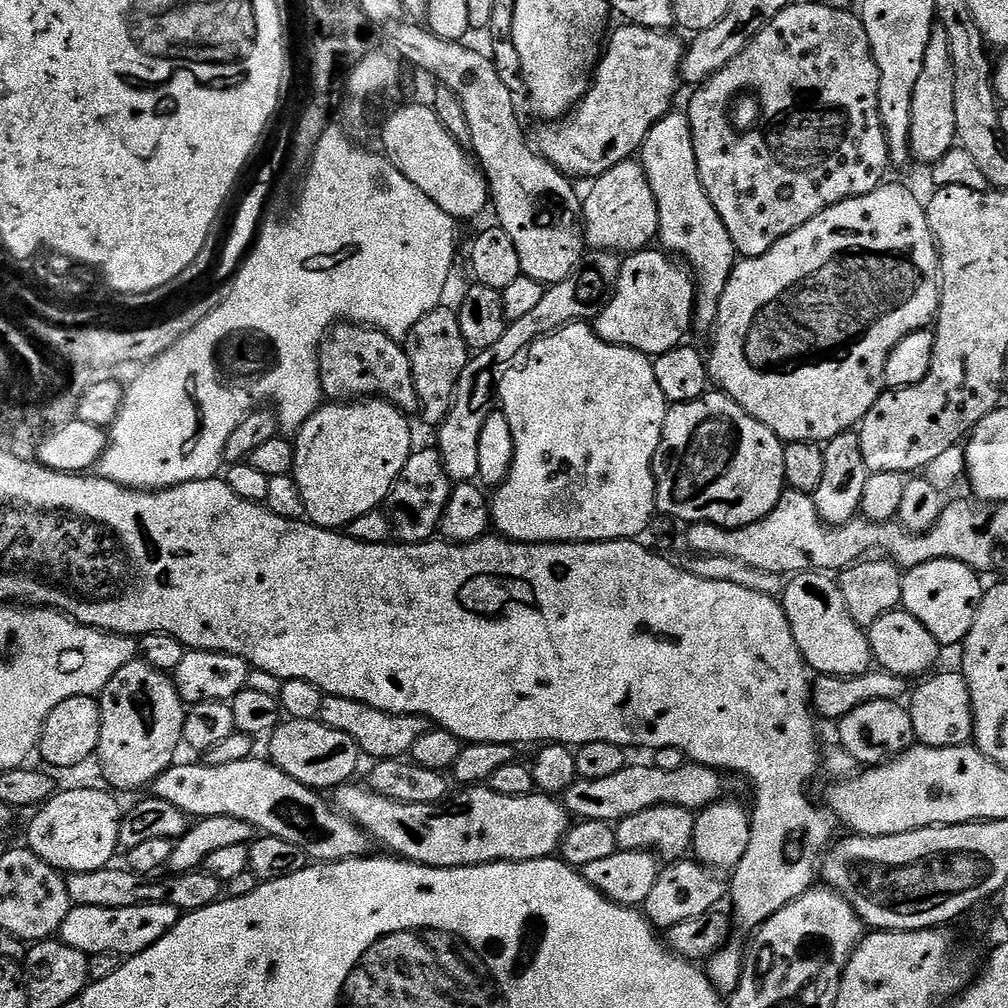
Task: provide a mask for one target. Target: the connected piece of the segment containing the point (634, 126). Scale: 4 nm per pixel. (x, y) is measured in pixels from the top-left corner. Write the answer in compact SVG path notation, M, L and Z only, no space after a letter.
M627 22L621 25L607 37L592 86L583 100L567 118L545 123L536 140L534 136L536 151L569 178L595 178L623 160L633 159L646 142L646 134L673 111L672 95L682 84L680 63L685 45L662 28Z

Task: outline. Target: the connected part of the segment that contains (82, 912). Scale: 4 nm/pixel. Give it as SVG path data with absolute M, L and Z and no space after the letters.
M139 904L138 906L122 906L121 908L111 908L110 906L72 906L62 919L62 924L58 931L58 938L66 946L74 946L74 950L84 953L90 957L94 954L114 954L121 958L137 956L142 950L154 946L171 930L181 918L181 911L174 906L165 904Z

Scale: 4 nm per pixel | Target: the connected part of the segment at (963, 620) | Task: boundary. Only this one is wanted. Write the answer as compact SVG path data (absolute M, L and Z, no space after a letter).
M935 560L922 566L914 566L904 572L902 582L903 611L910 613L941 646L948 644L963 645L966 634L970 634L970 626L974 626L974 614L978 614L978 606L986 591L981 573L970 566L953 560Z

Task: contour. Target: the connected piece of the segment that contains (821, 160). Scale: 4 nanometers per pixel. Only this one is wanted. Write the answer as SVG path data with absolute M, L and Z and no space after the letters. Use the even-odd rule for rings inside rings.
M790 2L778 18L774 18L762 29L756 37L734 58L734 62L726 62L718 74L714 74L705 84L699 85L696 92L688 100L686 115L692 127L692 137L694 138L694 158L698 158L698 178L702 178L702 186L714 202L714 210L718 210L718 218L722 218L722 223L726 230L730 230L730 238L734 242L737 253L741 257L761 256L774 246L786 234L794 234L798 226L806 226L810 218L822 214L830 206L834 206L843 200L858 198L862 194L870 194L875 188L885 183L884 176L890 169L888 158L888 143L886 134L882 126L880 117L880 107L878 106L878 66L874 62L874 54L870 46L870 38L866 38L866 26L860 21L859 15L855 11L847 12L844 8L831 8L828 4L796 4ZM745 93L751 94L760 103L760 123L755 128L738 130L732 123L732 110L737 100L741 99Z

